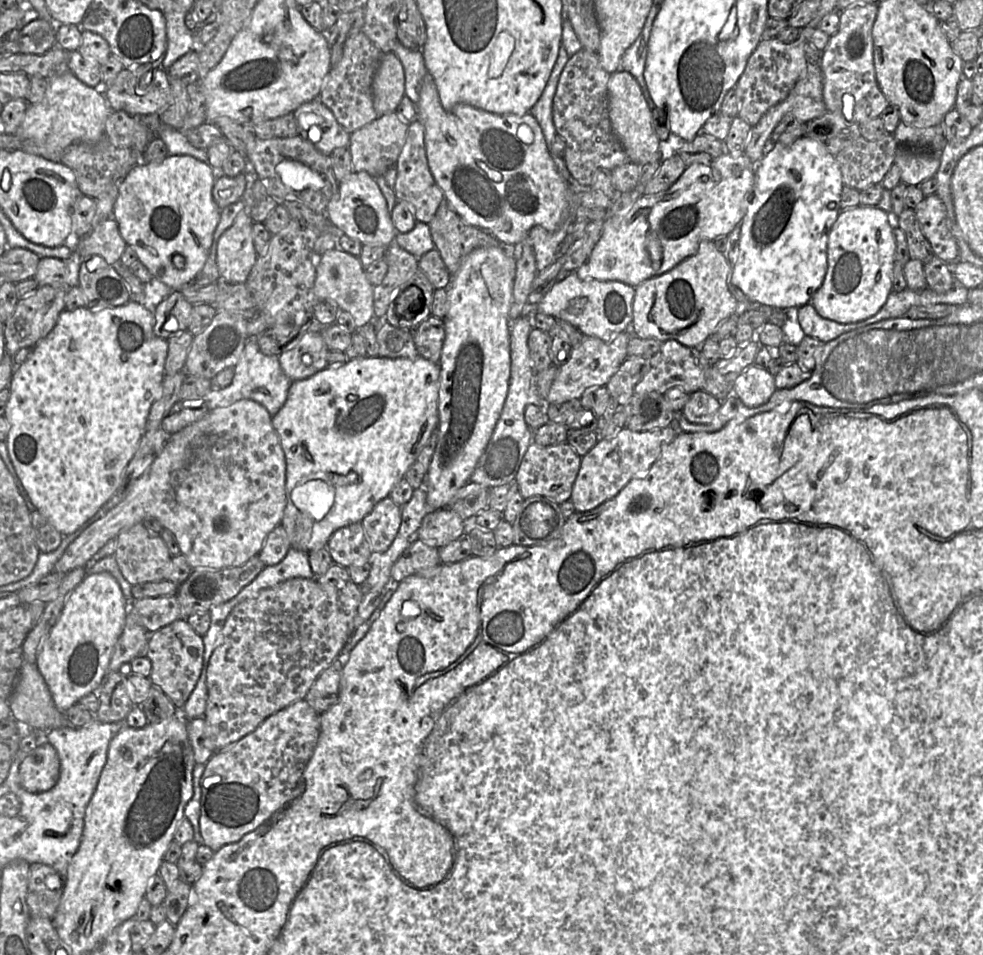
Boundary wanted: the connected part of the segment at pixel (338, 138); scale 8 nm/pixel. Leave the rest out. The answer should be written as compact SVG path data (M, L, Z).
M319 99L303 103L293 112L293 116L298 135L323 154L330 156L336 148L349 147L351 134Z

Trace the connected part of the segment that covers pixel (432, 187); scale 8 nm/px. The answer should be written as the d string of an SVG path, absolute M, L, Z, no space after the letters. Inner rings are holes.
M415 119L408 125L405 144L395 164L397 170L396 182L393 187L397 200L404 201L413 209L415 219L429 223L444 199L444 194L437 185L428 165L425 147L424 126Z

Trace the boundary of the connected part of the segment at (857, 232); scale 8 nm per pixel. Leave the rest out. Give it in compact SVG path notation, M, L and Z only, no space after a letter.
M858 205L839 212L828 237L825 277L809 302L822 318L849 324L865 320L882 308L892 292L895 227L894 214L877 206Z

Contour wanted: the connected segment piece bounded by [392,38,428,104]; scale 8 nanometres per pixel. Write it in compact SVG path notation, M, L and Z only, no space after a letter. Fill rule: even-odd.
M396 38L392 52L398 56L404 68L405 95L417 104L420 98L422 80L428 72L422 50L410 50L398 42Z

